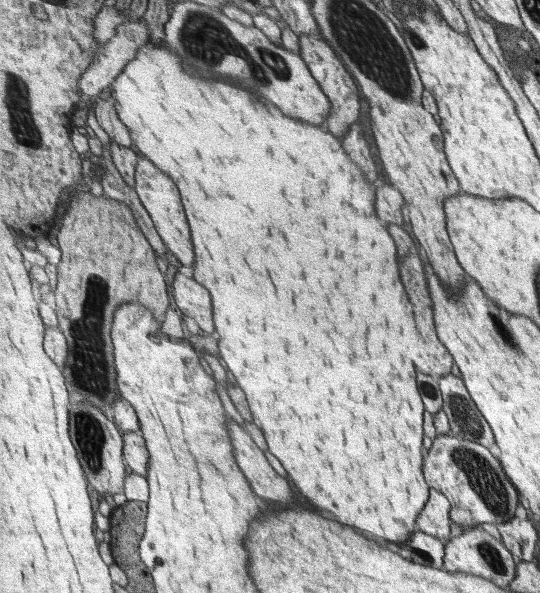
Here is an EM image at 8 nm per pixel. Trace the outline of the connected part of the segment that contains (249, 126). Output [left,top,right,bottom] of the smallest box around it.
[111,42,431,542]

